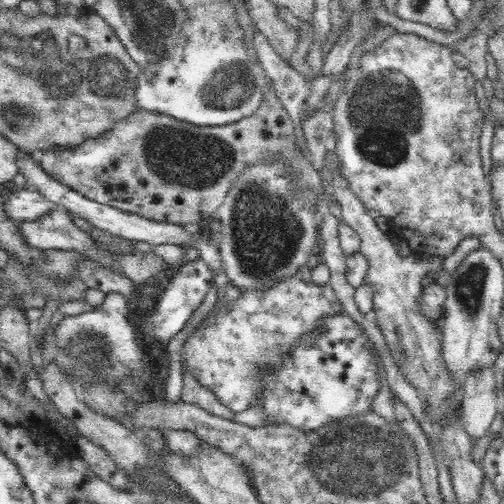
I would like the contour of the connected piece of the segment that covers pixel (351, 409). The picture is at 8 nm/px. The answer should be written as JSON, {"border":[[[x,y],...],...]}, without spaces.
{"border":[[[348,316],[333,319],[328,328],[327,334],[316,339],[315,345],[313,342],[304,342],[304,346],[297,351],[284,370],[276,374],[275,378],[269,379],[271,388],[264,394],[260,405],[275,422],[311,429],[329,420],[371,409],[370,402],[378,393],[376,368],[367,350],[371,343],[358,323],[354,323]]]}

